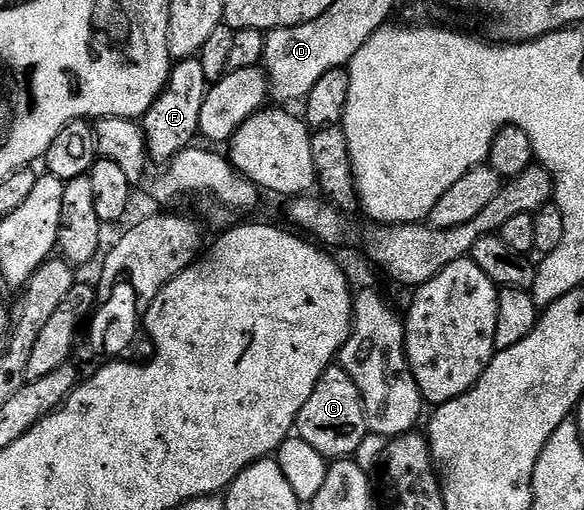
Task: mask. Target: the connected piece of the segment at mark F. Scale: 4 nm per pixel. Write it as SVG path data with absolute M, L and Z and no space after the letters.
M188 57L170 68L165 90L139 121L145 132L145 150L149 153L150 162L157 164L158 161L158 166L164 167L173 156L194 144L193 136L200 134L200 112L210 86L210 81L203 75L203 63L197 57Z

